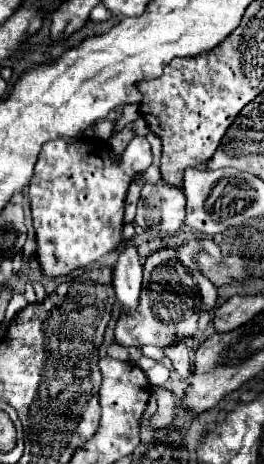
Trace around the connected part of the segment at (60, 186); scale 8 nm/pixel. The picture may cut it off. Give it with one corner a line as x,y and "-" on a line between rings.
135,136
121,154
121,160
113,160
105,144
84,138
75,142
53,140
43,146
39,160
35,164
35,174
29,184
29,200
31,200
31,216
35,228
35,242
37,242
37,260
45,278
53,280
57,276
67,276
75,268
91,266
101,256
121,246
127,188
137,174
143,174
151,166
151,160
153,160
151,148
145,136

